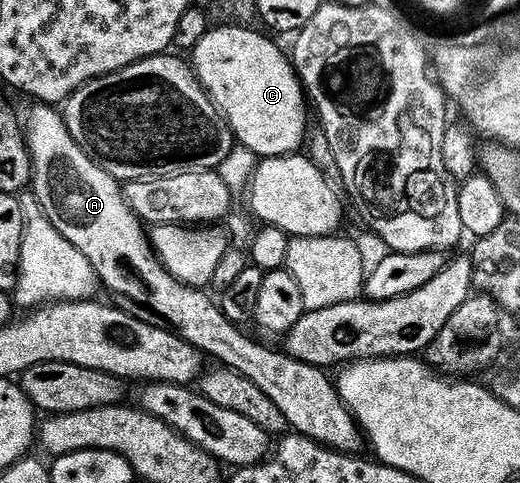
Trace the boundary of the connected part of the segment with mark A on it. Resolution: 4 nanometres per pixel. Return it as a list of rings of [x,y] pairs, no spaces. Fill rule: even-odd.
[[[31,104],[27,115],[22,115],[21,125],[31,162],[29,190],[35,194],[39,209],[45,212],[53,228],[57,228],[57,232],[61,232],[61,236],[65,236],[65,240],[69,240],[69,244],[73,244],[73,248],[77,248],[77,252],[81,252],[81,256],[89,260],[89,264],[95,270],[96,279],[102,285],[104,282],[117,297],[127,301],[125,306],[130,313],[140,318],[142,322],[170,328],[181,340],[187,341],[189,345],[199,350],[201,355],[208,359],[215,358],[211,360],[253,380],[253,384],[257,384],[257,388],[261,388],[261,392],[265,392],[265,396],[269,396],[269,400],[273,400],[273,404],[281,408],[288,427],[294,433],[304,434],[319,445],[330,446],[331,449],[340,452],[358,451],[355,449],[359,446],[359,438],[361,442],[359,423],[352,418],[351,411],[340,402],[328,371],[297,360],[282,349],[269,350],[261,343],[254,342],[249,335],[239,331],[241,329],[236,323],[226,318],[214,301],[211,303],[206,289],[187,286],[173,277],[151,249],[144,223],[123,197],[123,187],[119,179],[105,172],[105,168],[101,168],[80,148],[77,140],[73,140],[62,113],[54,105]]]

